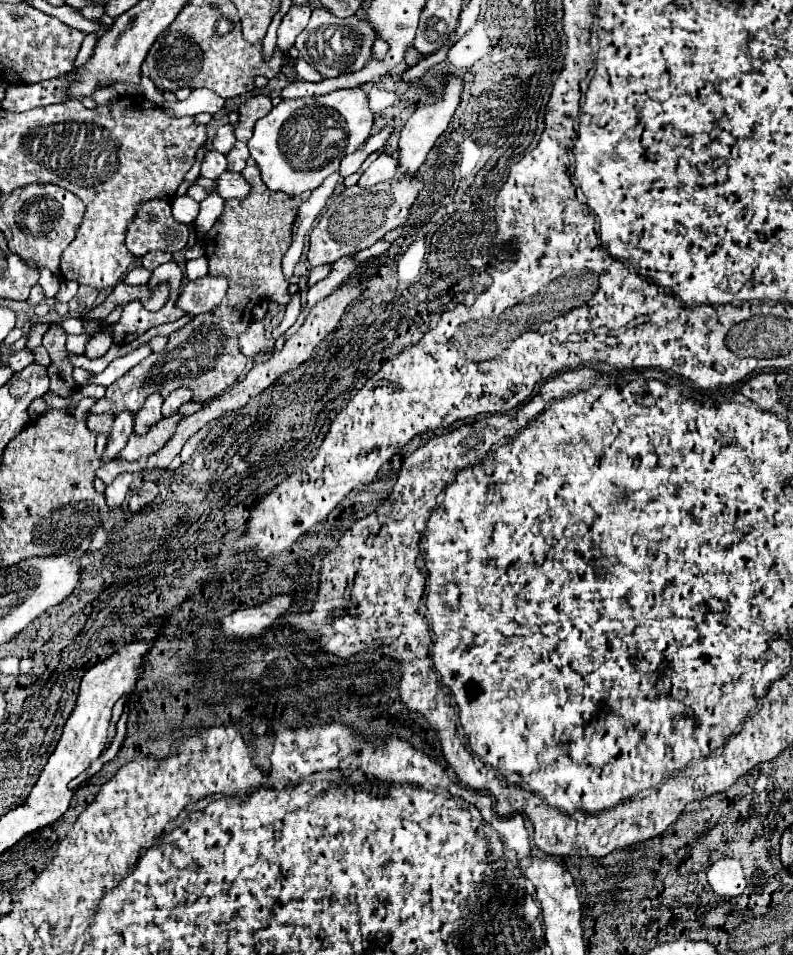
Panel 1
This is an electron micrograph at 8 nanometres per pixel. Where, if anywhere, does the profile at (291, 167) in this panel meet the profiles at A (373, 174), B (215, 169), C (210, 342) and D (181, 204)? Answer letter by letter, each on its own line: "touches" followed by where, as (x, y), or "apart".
A: apart
B: apart
C: touches (267, 185)
D: apart

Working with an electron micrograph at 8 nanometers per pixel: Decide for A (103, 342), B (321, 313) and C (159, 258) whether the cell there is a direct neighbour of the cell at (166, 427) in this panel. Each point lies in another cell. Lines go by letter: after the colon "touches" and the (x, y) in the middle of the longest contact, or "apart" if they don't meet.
A: apart
B: touches (173, 435)
C: apart

